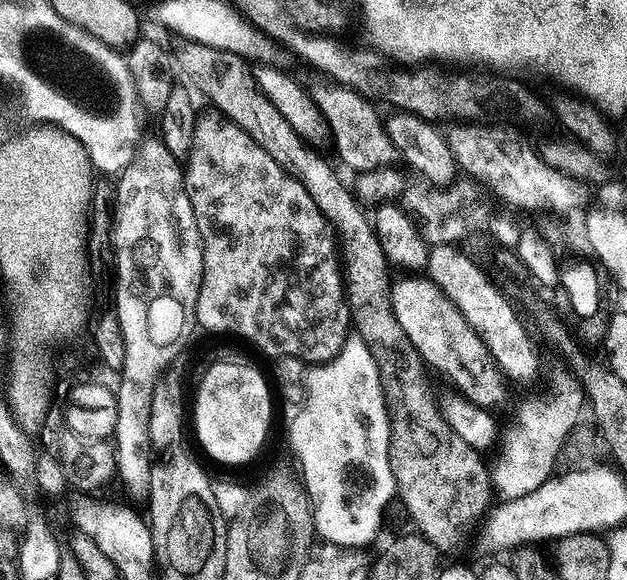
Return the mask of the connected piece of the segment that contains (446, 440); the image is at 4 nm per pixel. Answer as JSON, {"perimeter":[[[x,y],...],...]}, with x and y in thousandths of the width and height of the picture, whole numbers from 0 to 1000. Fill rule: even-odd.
{"perimeter":[[[303,72],[279,90],[279,110],[287,129],[290,124],[297,131],[293,136],[309,153],[314,150],[340,178],[335,181],[344,191],[354,193],[364,207],[380,214],[394,231],[400,231],[400,238],[407,238],[407,245],[413,245],[413,252],[419,252],[419,259],[426,259],[426,266],[432,266],[432,272],[445,279],[453,297],[464,307],[470,307],[477,321],[490,328],[490,334],[496,334],[496,348],[509,355],[515,376],[531,395],[536,419],[541,422],[550,519],[557,524],[557,550],[568,578],[576,579],[592,603],[592,614],[604,641],[606,684],[620,710],[620,795],[632,860],[636,869],[640,862],[648,886],[659,895],[659,903],[665,909],[660,912],[678,929],[686,931],[692,945],[708,948],[708,945],[726,943],[742,924],[740,910],[761,893],[764,897],[772,891],[781,874],[783,814],[775,795],[774,800],[767,795],[769,781],[759,772],[745,769],[745,762],[738,762],[738,755],[732,755],[732,748],[726,748],[726,741],[713,734],[700,702],[699,684],[695,681],[691,684],[691,676],[684,671],[684,655],[678,650],[681,629],[673,621],[668,603],[643,572],[630,545],[630,534],[625,533],[624,478],[620,479],[624,457],[620,447],[611,438],[611,424],[604,424],[604,410],[595,393],[593,378],[569,340],[563,336],[563,326],[553,326],[539,312],[533,284],[526,279],[523,283],[512,271],[514,264],[507,257],[493,253],[483,238],[477,238],[477,231],[464,224],[458,203],[451,203],[451,197],[445,197],[445,190],[432,183],[432,169],[426,169],[426,162],[419,162],[419,155],[410,147],[404,117],[391,100],[357,90],[356,84]]]}

